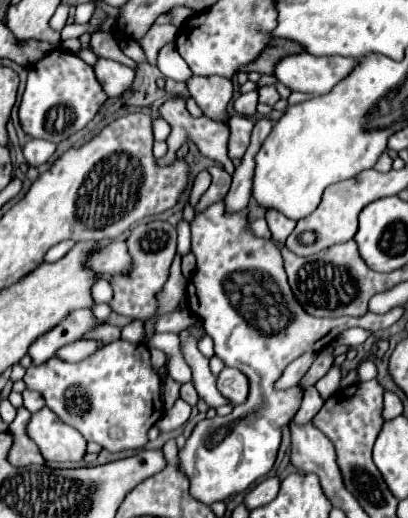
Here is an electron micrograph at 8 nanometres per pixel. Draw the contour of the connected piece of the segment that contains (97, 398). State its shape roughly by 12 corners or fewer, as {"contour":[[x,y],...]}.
{"contour":[[143,343],[23,377],[111,453],[141,449],[163,417]]}

